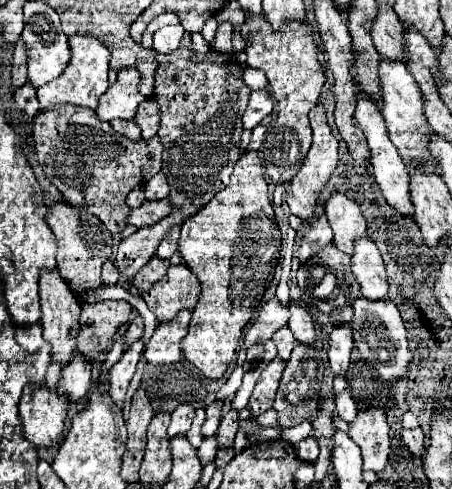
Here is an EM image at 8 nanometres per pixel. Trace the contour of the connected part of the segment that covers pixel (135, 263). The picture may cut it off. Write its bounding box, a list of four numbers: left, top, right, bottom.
[115,32,249,280]

